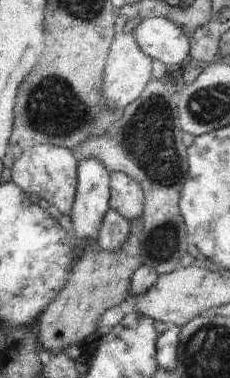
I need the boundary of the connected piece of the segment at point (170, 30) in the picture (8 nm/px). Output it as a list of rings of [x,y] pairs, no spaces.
[[[164,17],[142,19],[133,28],[136,42],[150,58],[168,66],[189,61],[190,37],[182,27]]]

